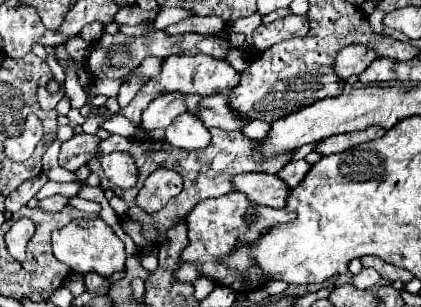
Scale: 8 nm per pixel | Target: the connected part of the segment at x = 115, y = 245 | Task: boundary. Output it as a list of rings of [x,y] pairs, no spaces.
[[[98,216],[92,220],[72,220],[68,226],[52,232],[52,250],[54,256],[70,266],[74,272],[86,274],[96,272],[100,276],[110,276],[114,272],[124,270],[124,242],[114,234],[114,230]]]

